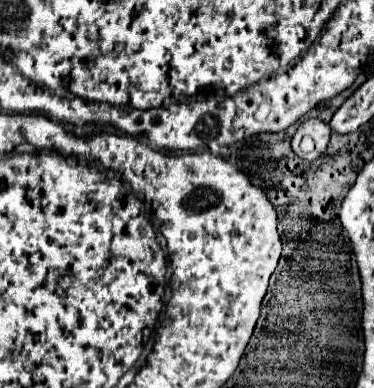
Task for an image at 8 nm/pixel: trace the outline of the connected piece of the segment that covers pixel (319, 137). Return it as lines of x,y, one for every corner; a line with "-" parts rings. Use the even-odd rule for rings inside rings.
309,118
309,120
303,122
303,124
299,126
299,130
295,132
295,136
293,136
293,140
291,140
291,148
293,148
293,152
295,152
299,158
313,162
313,160
317,160
319,156
323,156
327,144
329,144
329,136
331,136
329,124
325,124
323,120
313,120
313,118
-
303,136
311,136
313,142
315,142
315,150
309,152
309,154
301,152
301,148
299,148
299,142
301,142

